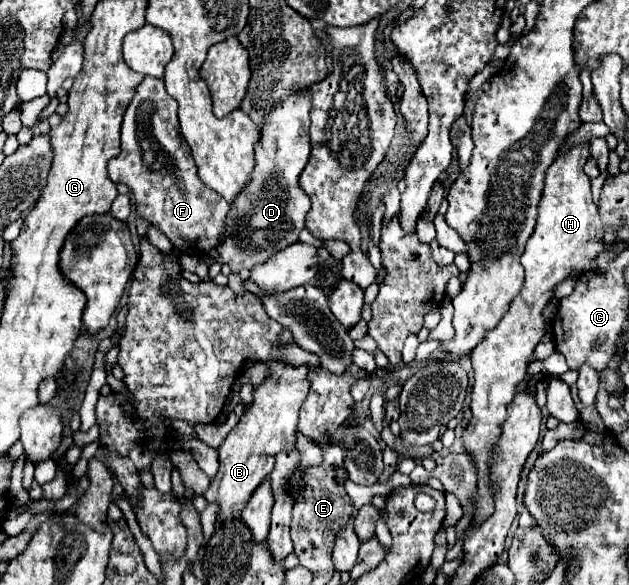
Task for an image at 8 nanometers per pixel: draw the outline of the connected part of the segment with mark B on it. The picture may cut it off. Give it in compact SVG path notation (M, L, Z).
M267 360L263 362L269 368L269 376L263 380L263 384L253 388L253 402L243 410L239 422L233 426L233 430L225 436L225 440L221 442L221 446L217 448L219 452L219 470L217 474L211 478L211 484L207 488L207 492L203 494L207 502L217 502L219 504L219 512L217 512L217 526L225 524L225 522L233 522L241 518L241 510L245 508L249 496L253 494L253 490L269 476L269 472L275 466L275 458L279 452L287 452L293 450L297 444L297 418L299 418L299 406L303 404L303 400L309 394L309 366L289 366L281 360Z

